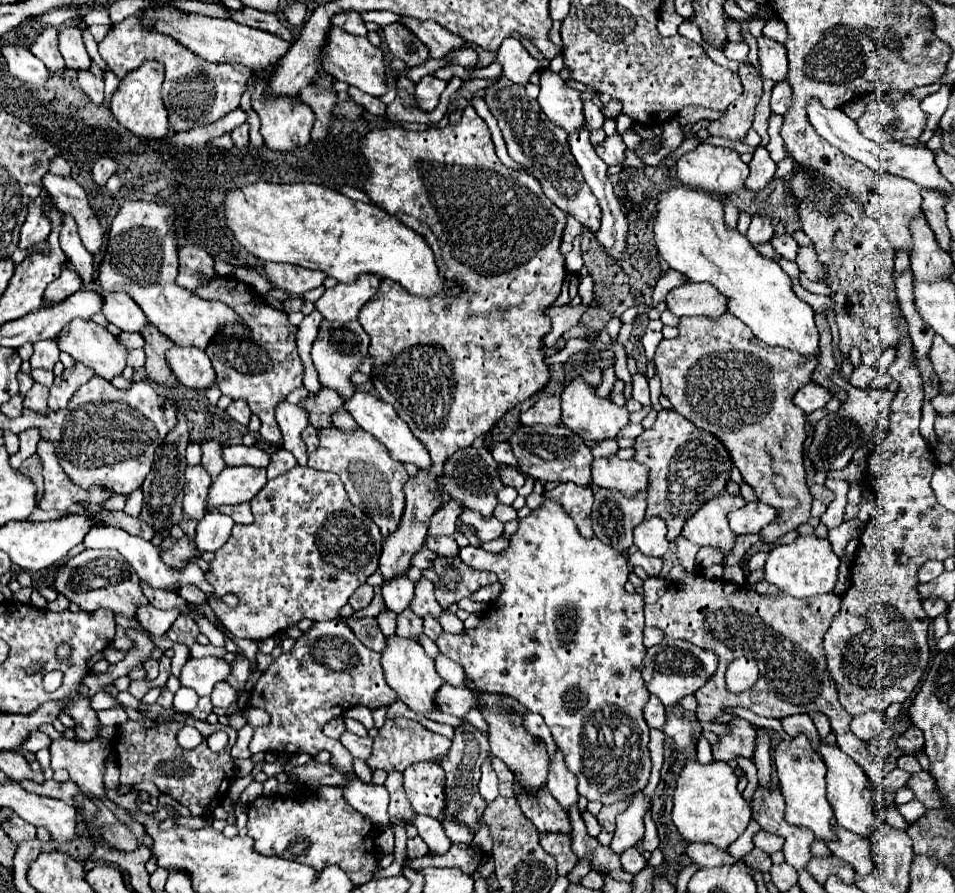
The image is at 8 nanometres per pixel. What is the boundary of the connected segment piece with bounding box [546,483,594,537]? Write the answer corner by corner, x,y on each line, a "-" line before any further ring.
560,483
546,495
548,499
564,507
564,511
574,519
580,535
594,537
592,525
590,525
590,509
592,509
592,489
590,487
580,487
576,483

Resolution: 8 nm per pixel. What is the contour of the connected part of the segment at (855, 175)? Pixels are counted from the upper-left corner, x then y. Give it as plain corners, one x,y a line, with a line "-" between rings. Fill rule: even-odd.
788,111
784,115
784,125
780,131
784,139
784,147
788,155
798,163
816,169
824,177
832,179
836,185
844,187
856,203
864,207
864,213
872,219
876,219
886,229
886,239
894,247
894,251
904,249
906,253
912,251
912,235
910,235
910,219
916,219
916,215
922,215
922,197
920,187
912,183
910,179
898,177
898,179
882,179
878,171
872,171
870,167
846,157
844,153
836,151
826,142
811,126
806,117
806,111

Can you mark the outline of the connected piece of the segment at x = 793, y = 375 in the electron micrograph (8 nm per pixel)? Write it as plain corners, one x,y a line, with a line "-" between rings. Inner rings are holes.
730,313
720,319
684,317
678,323
678,331
678,337
662,339
654,355
662,379
662,393
680,415
690,419
696,427
712,431
726,445
734,465
740,469
744,481
756,491
758,499
780,511
778,519
760,531
762,543
776,543
782,535
810,519
812,495
806,485
804,469
804,441
808,437
806,415
792,403
792,395
810,381
818,359
760,343
752,331

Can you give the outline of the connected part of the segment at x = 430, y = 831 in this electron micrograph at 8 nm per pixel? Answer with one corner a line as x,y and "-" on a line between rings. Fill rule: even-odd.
418,815
412,823
434,855
444,855
450,849
450,841
446,841
448,835
444,835
444,827
440,821
436,821
432,817

